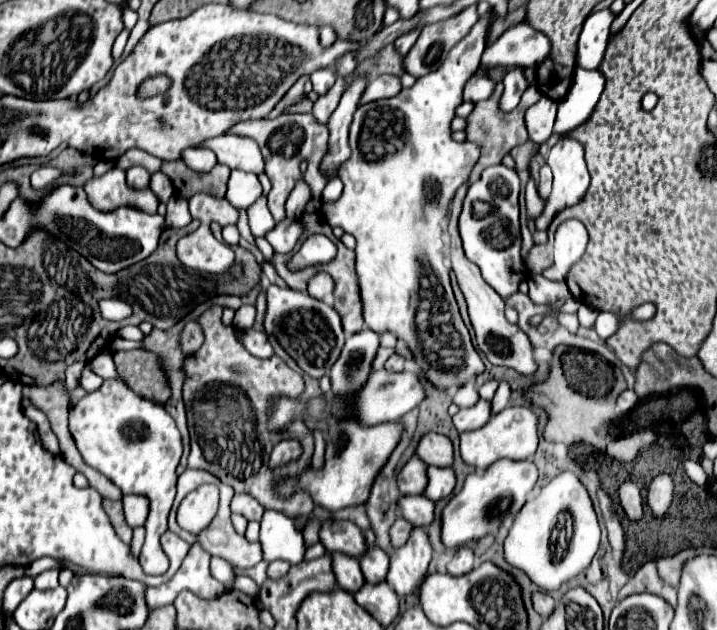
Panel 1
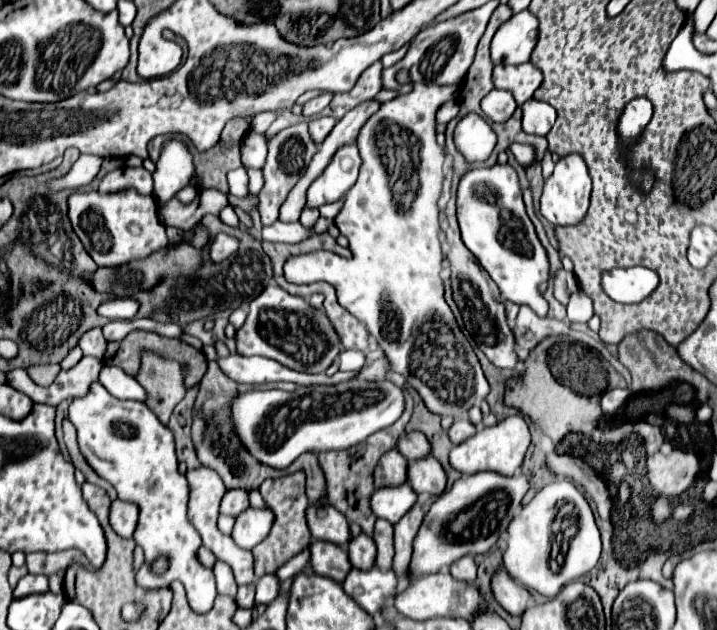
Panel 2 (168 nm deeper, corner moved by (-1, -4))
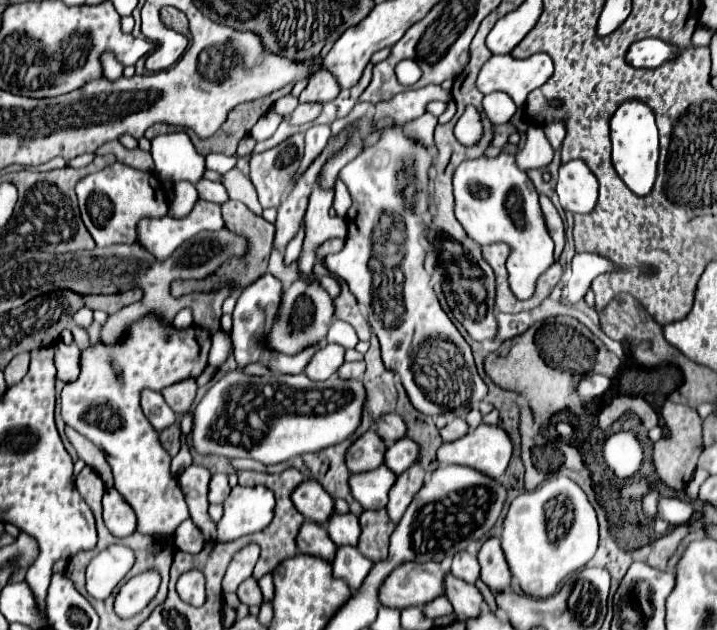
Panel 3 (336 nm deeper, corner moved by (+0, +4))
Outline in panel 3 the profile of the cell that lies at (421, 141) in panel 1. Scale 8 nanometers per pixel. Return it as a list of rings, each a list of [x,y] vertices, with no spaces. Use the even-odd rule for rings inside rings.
[[[425,86],[421,90],[407,90],[397,94],[393,100],[377,104],[377,112],[375,118],[381,120],[381,116],[391,116],[395,120],[395,126],[391,130],[383,130],[381,132],[381,140],[369,148],[365,148],[355,160],[351,160],[339,174],[339,178],[347,184],[351,198],[353,198],[353,206],[349,208],[349,216],[347,222],[357,224],[357,230],[351,228],[347,234],[347,242],[345,248],[339,254],[331,254],[327,256],[325,264],[327,268],[337,274],[339,278],[343,278],[351,292],[355,294],[361,312],[369,318],[373,332],[377,334],[379,342],[381,342],[381,354],[383,354],[383,362],[389,370],[397,372],[401,376],[401,384],[413,404],[413,408],[417,408],[419,412],[423,412],[425,416],[439,416],[445,412],[455,412],[455,414],[465,414],[469,412],[473,406],[477,406],[485,396],[487,396],[487,386],[481,380],[481,376],[477,374],[475,362],[473,362],[473,354],[469,344],[465,342],[465,338],[459,334],[459,330],[455,328],[455,324],[447,318],[447,314],[441,310],[439,300],[433,292],[433,288],[429,286],[429,274],[423,268],[423,260],[425,260],[425,250],[421,244],[421,234],[423,234],[423,224],[421,224],[421,212],[427,210],[427,182],[429,182],[429,168],[431,168],[431,152],[415,142],[411,142],[403,130],[401,124],[415,120],[419,116],[425,114],[425,106],[431,100],[449,100],[449,94],[441,88],[441,86]],[[399,172],[409,172],[411,178],[415,180],[415,196],[413,202],[405,200],[405,192],[399,186]],[[383,218],[397,218],[397,228],[393,226],[393,230],[383,230],[381,220]],[[401,268],[403,272],[403,280],[399,282],[399,278],[393,276],[393,270]]]

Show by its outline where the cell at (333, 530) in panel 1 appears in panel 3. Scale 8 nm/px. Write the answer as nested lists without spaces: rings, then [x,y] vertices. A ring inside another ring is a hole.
[[[305,478],[291,494],[295,508],[311,522],[323,524],[333,514],[333,498],[313,478]]]

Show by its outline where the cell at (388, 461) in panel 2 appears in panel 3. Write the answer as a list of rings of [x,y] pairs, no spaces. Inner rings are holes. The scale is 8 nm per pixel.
[[[367,430],[349,446],[349,456],[345,456],[345,464],[349,464],[349,472],[369,472],[383,464],[383,456],[385,444],[375,434],[375,430]]]

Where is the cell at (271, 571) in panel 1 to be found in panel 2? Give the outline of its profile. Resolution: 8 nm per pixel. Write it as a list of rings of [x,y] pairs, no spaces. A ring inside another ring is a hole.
[[[266,574],[256,584],[256,602],[268,604],[268,602],[272,602],[278,596],[278,592],[280,592],[280,588],[278,588],[278,576]]]

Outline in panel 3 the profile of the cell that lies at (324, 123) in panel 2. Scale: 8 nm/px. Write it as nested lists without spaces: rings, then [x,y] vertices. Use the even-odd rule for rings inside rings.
[[[311,126],[305,130],[305,154],[295,178],[299,178],[309,168],[309,164],[325,150],[329,138],[331,138],[329,126]]]

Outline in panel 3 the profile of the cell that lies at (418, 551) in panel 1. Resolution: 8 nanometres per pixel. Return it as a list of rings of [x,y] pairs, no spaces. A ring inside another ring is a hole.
[[[419,462],[413,464],[413,468],[409,468],[409,472],[403,472],[401,476],[397,476],[393,488],[389,490],[389,504],[387,504],[389,518],[395,524],[401,520],[407,504],[417,494],[417,488],[423,486],[423,480],[425,480],[425,472]]]

